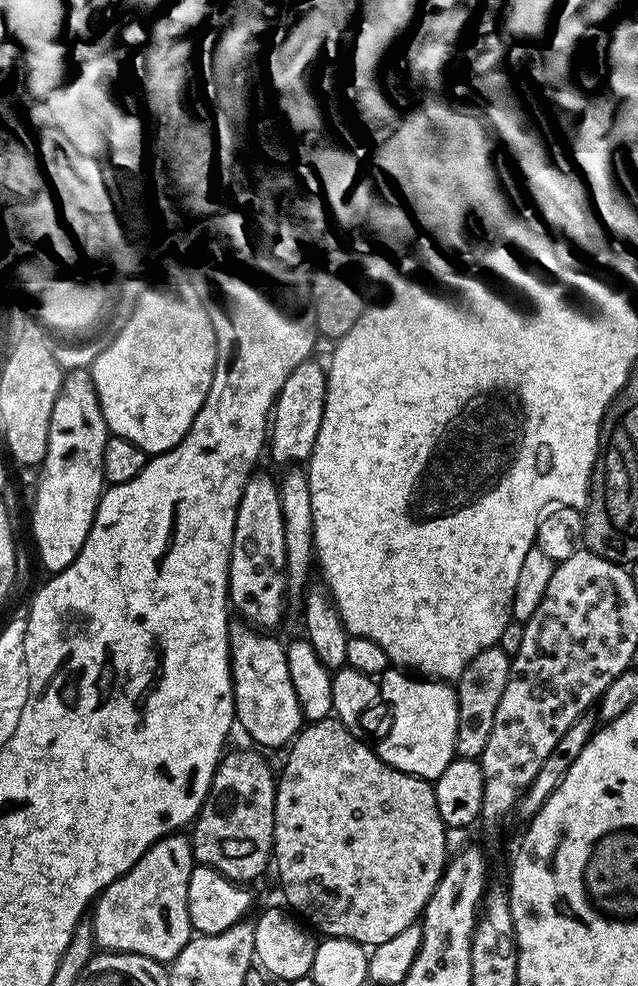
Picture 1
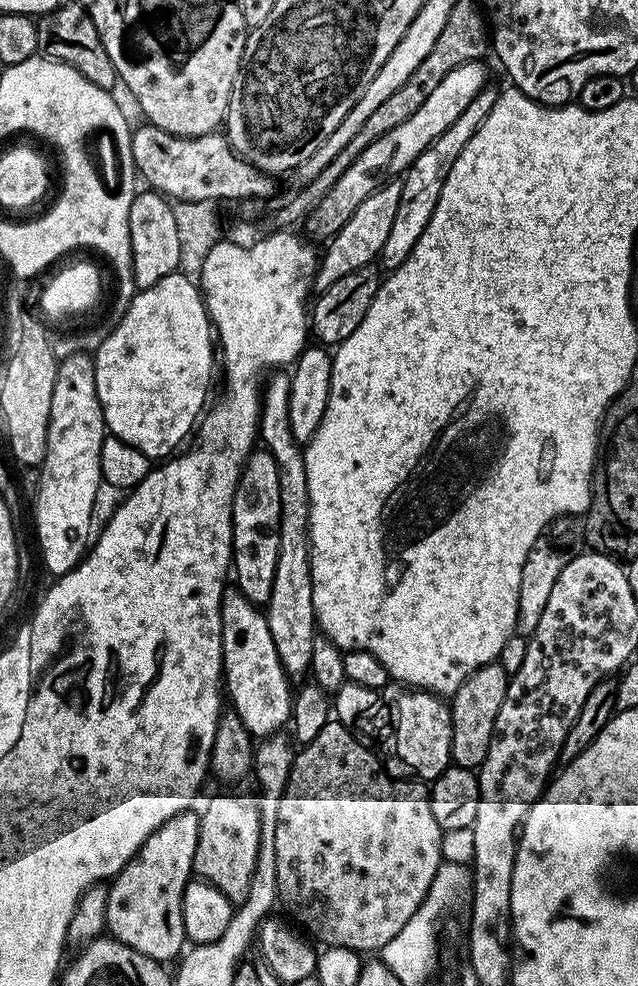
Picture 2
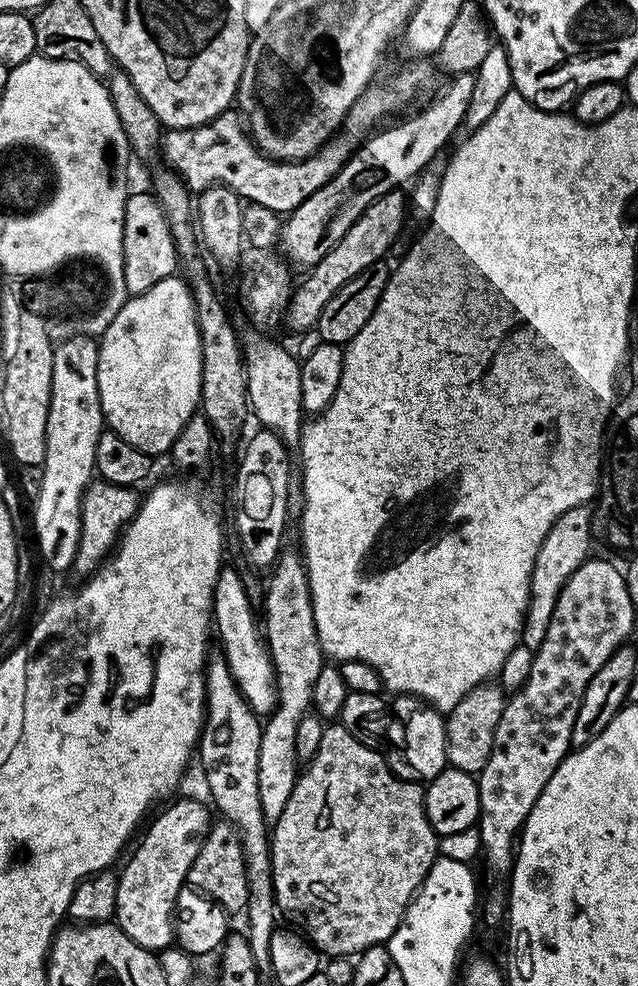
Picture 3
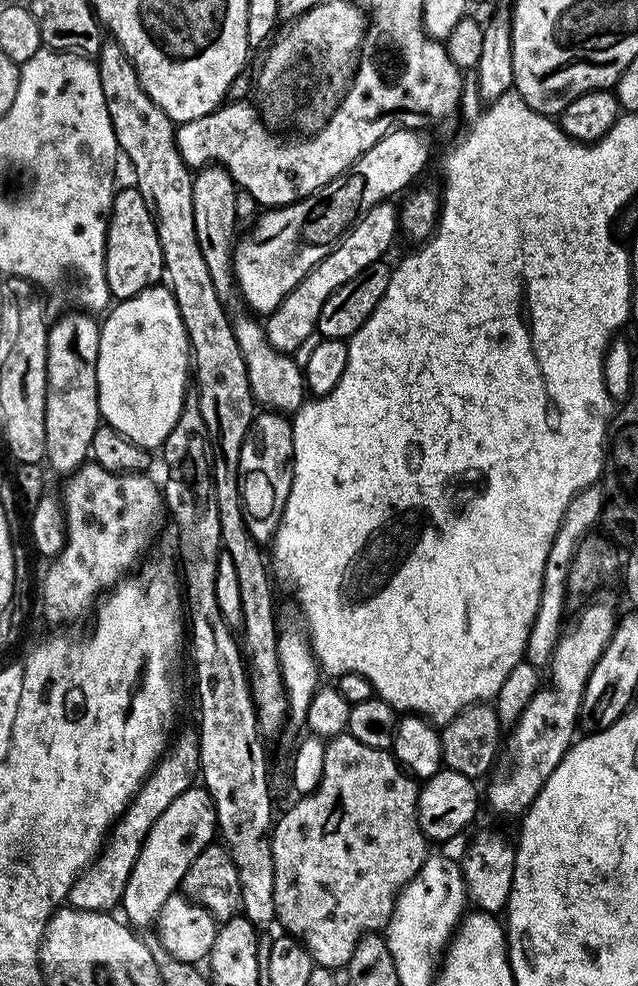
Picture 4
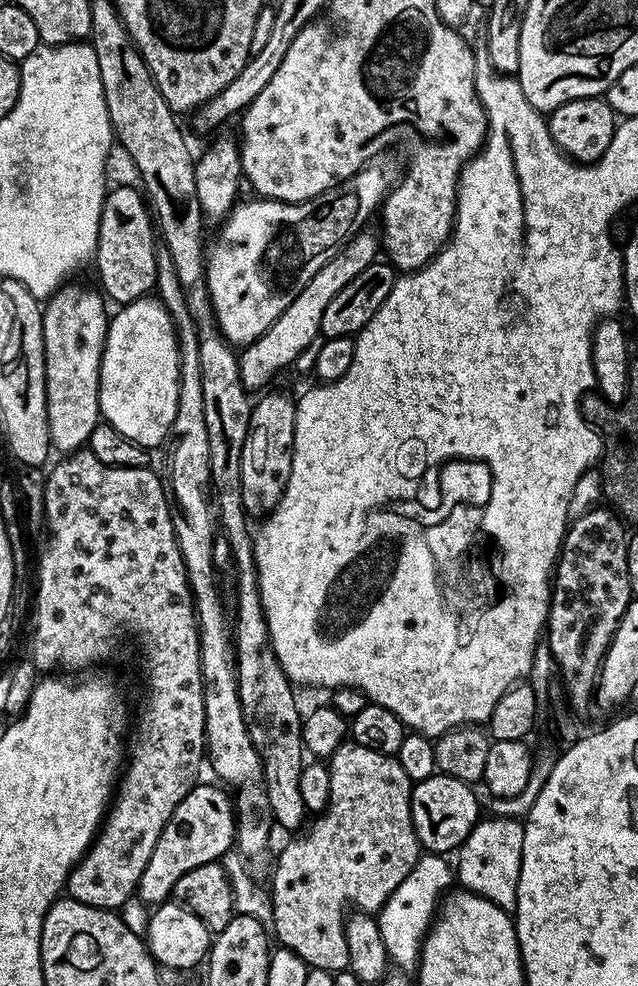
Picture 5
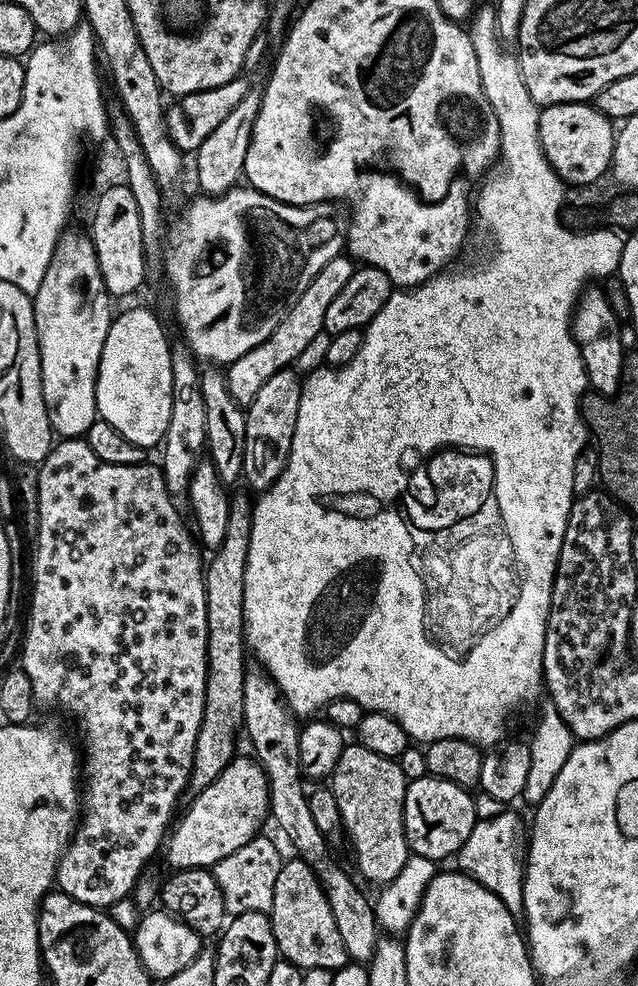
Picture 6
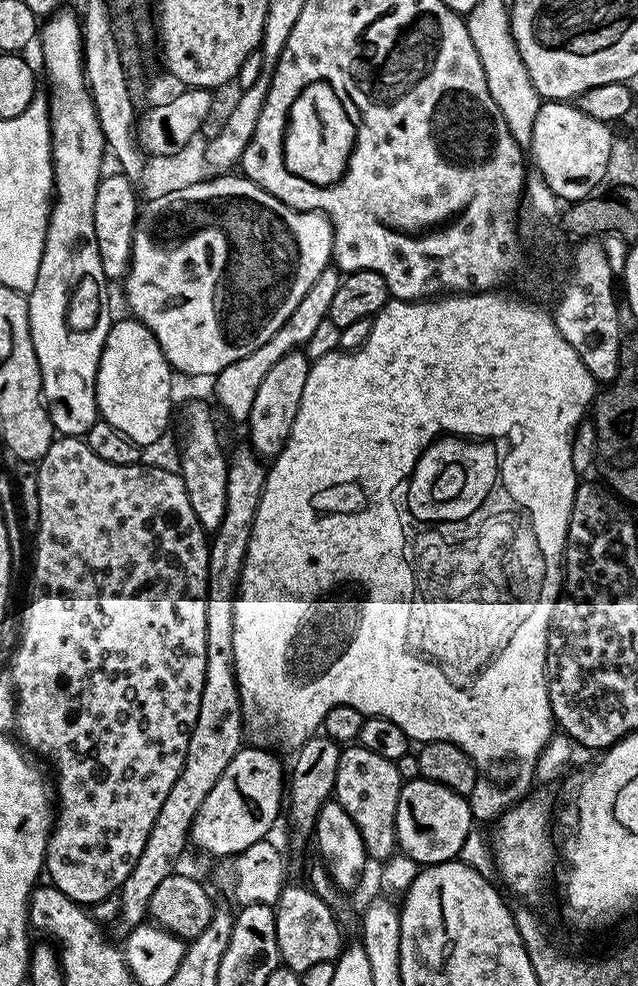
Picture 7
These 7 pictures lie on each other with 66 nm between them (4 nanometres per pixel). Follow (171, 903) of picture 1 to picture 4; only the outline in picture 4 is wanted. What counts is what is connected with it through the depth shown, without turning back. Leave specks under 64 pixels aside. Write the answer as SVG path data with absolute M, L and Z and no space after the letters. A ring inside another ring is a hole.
M193 786L178 794L178 798L166 806L166 814L158 818L154 830L150 830L142 854L130 872L130 882L126 884L122 901L127 923L140 930L155 925L162 906L166 906L166 898L177 895L182 878L186 870L190 870L194 858L207 850L217 836L216 806L208 795L208 789Z

